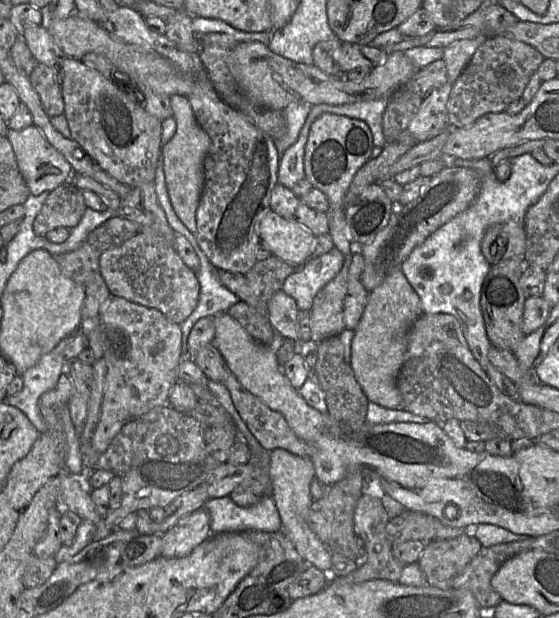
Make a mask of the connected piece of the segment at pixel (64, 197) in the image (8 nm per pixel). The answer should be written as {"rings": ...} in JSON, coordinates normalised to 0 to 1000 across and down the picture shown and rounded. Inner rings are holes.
{"rings":[[[123,294],[91,309],[59,361],[59,372],[66,382],[82,380],[106,367],[123,372],[143,359],[154,332],[147,309]]]}

